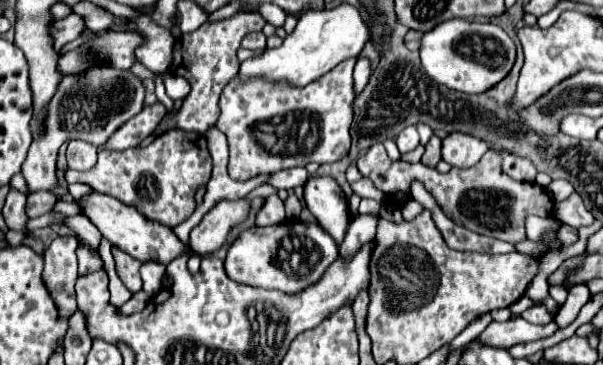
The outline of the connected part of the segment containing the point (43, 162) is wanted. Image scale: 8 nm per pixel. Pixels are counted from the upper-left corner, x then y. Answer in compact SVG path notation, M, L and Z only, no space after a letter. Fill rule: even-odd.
M93 68L81 74L63 76L51 102L45 106L41 136L31 142L29 156L21 166L21 174L25 176L29 190L39 192L57 188L55 160L63 142L85 140L93 146L103 146L113 136L115 130L119 130L129 118L143 110L143 100L145 86L141 78L135 76L131 70Z

